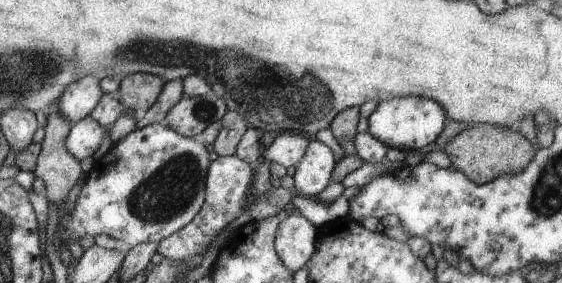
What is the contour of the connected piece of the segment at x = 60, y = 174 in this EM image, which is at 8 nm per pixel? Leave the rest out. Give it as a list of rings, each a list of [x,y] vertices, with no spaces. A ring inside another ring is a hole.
[[[53,100],[50,111],[46,114],[44,137],[40,143],[40,150],[32,171],[34,177],[39,177],[43,181],[45,186],[44,196],[48,203],[56,205],[60,212],[62,211],[63,202],[67,198],[67,193],[81,175],[79,160],[75,159],[65,147],[65,140],[71,126],[72,123],[59,111],[58,105]]]

